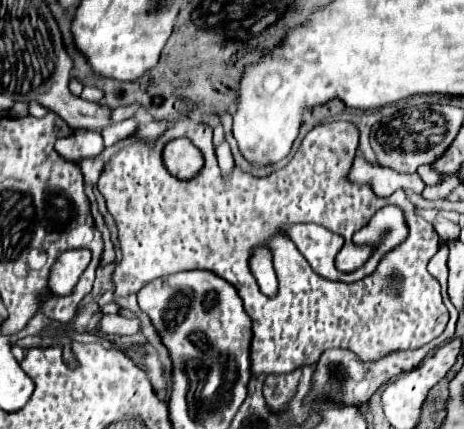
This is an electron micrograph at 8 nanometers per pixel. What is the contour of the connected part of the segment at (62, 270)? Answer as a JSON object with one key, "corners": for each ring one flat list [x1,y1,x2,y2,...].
{"corners":[[68,249,64,251,50,269,50,277,48,277,50,293,58,295,58,297,70,295,90,260,91,253,87,249]]}

